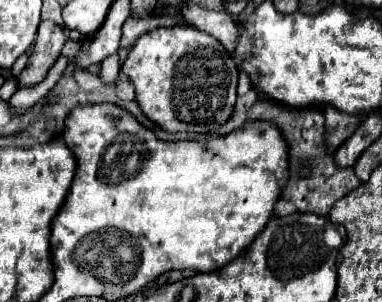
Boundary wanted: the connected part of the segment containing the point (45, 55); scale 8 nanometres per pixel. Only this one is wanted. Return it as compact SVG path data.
M44 20L38 28L36 42L30 50L28 64L18 74L18 88L38 84L48 74L48 68L52 68L52 64L58 60L64 42L66 42L64 30L58 24Z

